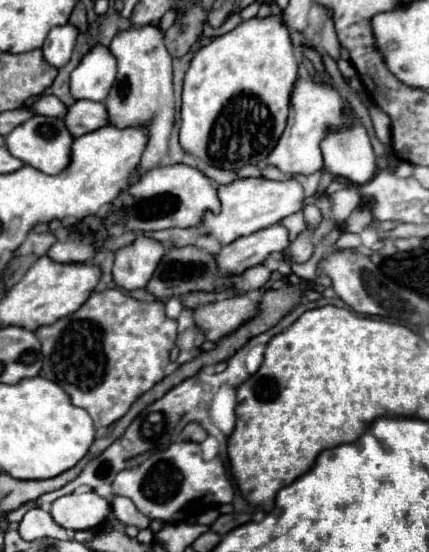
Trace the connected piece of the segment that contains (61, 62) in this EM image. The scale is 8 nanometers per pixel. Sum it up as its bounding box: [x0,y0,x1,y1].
[43,24,79,68]

